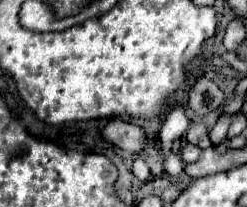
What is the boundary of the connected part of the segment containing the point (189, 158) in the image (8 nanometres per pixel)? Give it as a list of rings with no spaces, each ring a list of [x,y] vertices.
[[[185,145],[181,151],[181,157],[185,163],[197,163],[201,159],[201,147],[197,145]]]

